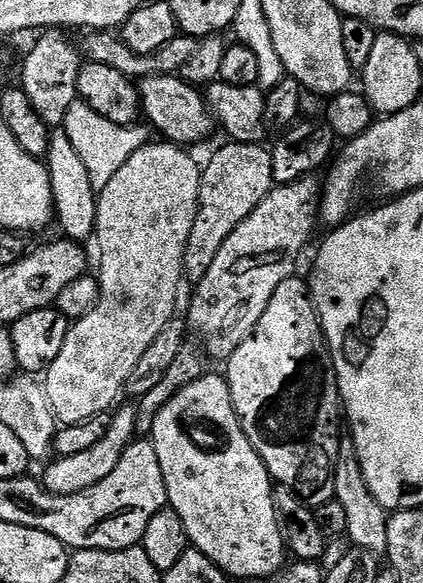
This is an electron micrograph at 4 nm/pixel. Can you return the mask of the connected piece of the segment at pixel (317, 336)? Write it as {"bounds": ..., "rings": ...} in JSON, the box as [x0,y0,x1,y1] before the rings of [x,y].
{"bounds":[226,276,342,507],"rings":[[[293,276],[282,280],[282,284],[278,284],[278,288],[274,288],[274,296],[270,296],[270,304],[266,304],[266,312],[262,312],[262,320],[258,320],[258,324],[252,330],[252,335],[242,344],[238,344],[238,348],[226,360],[226,366],[228,366],[226,377],[230,396],[240,421],[240,427],[242,432],[246,432],[246,436],[258,452],[258,456],[264,460],[268,473],[279,485],[288,486],[301,500],[313,507],[333,501],[336,493],[334,492],[332,477],[334,476],[336,457],[340,451],[340,439],[342,437],[342,431],[340,431],[340,426],[342,430],[342,403],[340,401],[340,389],[336,383],[336,369],[332,367],[332,356],[328,353],[328,343],[324,340],[324,330],[320,327],[320,317],[317,316],[316,308],[312,304],[312,292],[305,279],[303,282],[300,276]]]}

